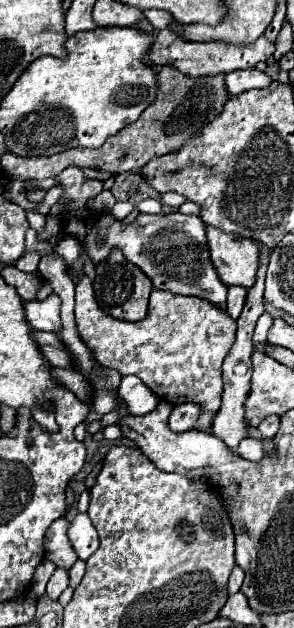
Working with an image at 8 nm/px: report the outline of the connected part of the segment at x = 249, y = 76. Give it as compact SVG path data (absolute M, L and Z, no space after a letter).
M254 68L248 70L236 70L224 76L224 86L228 96L238 96L250 88L266 88L272 82L272 78L264 72L258 72Z

